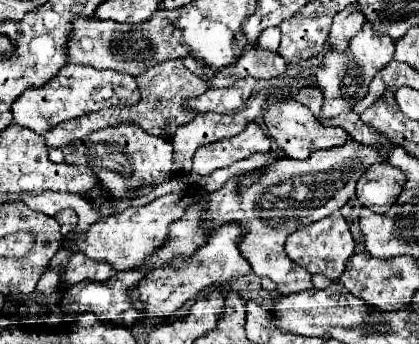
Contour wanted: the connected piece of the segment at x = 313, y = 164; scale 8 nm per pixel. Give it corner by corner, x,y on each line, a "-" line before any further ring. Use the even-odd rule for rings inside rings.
349,141
335,149
317,151
307,161
283,157
267,167
263,177
247,191
239,191
235,187
237,177
233,177
219,191
209,193
209,211
203,215
205,227
217,229
229,221
241,223
245,229
241,251
257,275
275,281
277,291
283,295
311,289
311,273
285,255
285,239
293,231
341,209
355,195
355,183
365,169
373,163
381,163
383,159
383,153
371,151
371,147
357,141

